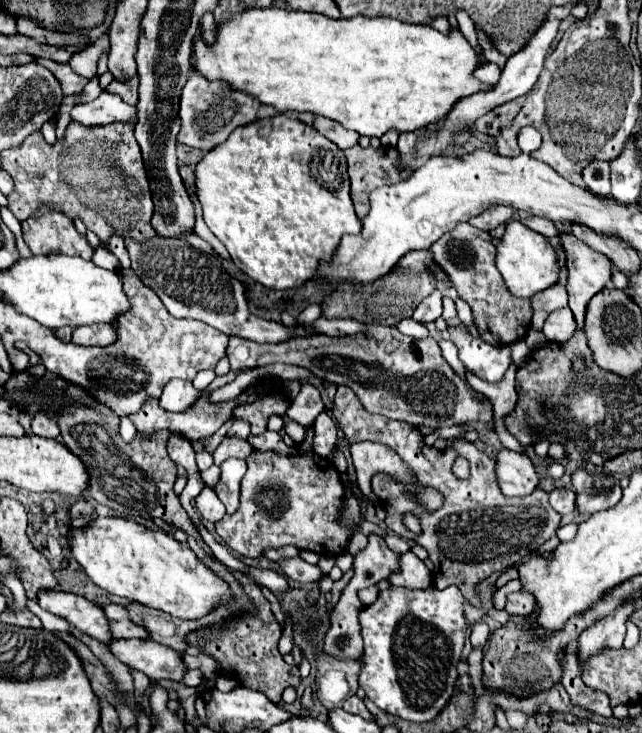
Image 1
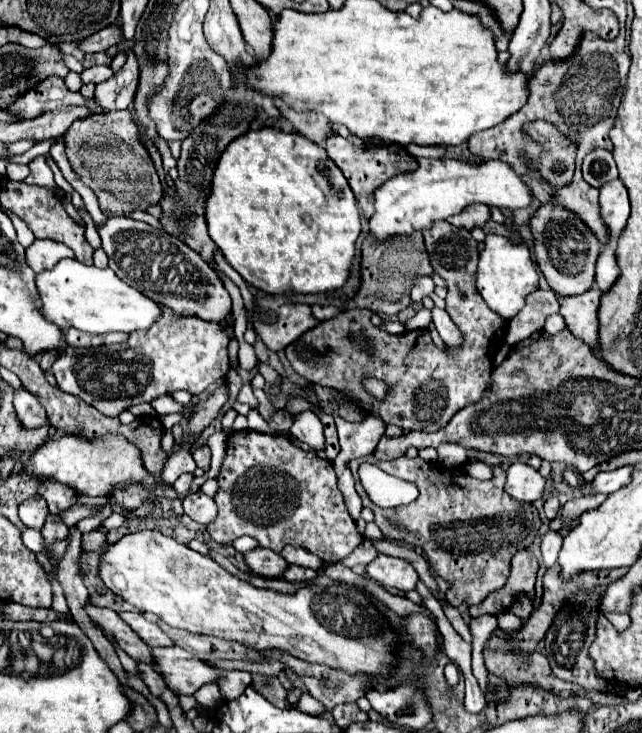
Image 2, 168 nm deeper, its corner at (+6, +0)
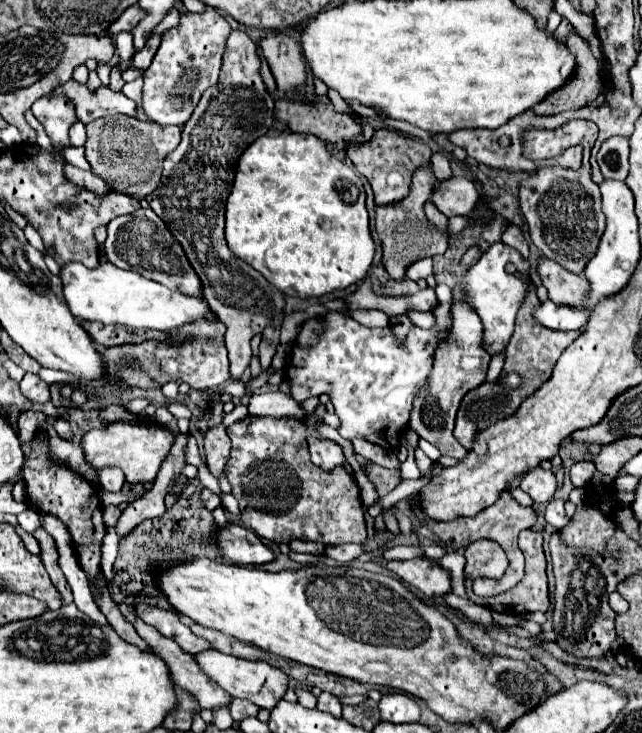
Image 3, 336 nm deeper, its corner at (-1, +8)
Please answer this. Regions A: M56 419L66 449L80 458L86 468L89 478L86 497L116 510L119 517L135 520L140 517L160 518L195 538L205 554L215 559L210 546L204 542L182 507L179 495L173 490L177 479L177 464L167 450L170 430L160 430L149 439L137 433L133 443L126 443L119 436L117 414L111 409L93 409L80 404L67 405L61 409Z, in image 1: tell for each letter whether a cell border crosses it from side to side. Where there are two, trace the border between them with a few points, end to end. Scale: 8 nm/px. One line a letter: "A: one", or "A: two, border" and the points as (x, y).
A: one

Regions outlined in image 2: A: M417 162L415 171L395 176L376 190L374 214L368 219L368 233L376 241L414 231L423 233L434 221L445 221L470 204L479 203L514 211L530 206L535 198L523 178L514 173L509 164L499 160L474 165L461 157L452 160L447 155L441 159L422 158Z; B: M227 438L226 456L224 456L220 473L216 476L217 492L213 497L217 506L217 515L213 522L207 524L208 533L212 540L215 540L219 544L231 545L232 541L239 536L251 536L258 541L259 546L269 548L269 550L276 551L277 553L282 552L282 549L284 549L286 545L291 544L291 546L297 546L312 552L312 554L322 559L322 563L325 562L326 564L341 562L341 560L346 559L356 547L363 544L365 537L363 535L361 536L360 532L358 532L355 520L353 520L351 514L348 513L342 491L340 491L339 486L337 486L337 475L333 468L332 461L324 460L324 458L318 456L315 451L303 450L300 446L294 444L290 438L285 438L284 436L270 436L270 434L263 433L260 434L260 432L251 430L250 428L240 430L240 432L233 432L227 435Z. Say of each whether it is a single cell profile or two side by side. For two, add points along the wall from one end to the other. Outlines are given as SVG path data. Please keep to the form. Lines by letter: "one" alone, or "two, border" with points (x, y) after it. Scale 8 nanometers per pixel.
A: one
B: one

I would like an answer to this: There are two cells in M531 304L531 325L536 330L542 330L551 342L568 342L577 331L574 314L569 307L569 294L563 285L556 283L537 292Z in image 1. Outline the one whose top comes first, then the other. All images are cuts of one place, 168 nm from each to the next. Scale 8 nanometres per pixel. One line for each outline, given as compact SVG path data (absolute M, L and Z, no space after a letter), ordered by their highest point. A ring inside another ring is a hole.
M556 283L550 288L537 292L531 299L533 316L531 325L536 330L543 328L544 321L550 316L551 312L558 310L558 308L569 307L569 294L566 287Z
M570 307L558 308L551 312L541 328L551 342L563 344L577 331L574 314Z

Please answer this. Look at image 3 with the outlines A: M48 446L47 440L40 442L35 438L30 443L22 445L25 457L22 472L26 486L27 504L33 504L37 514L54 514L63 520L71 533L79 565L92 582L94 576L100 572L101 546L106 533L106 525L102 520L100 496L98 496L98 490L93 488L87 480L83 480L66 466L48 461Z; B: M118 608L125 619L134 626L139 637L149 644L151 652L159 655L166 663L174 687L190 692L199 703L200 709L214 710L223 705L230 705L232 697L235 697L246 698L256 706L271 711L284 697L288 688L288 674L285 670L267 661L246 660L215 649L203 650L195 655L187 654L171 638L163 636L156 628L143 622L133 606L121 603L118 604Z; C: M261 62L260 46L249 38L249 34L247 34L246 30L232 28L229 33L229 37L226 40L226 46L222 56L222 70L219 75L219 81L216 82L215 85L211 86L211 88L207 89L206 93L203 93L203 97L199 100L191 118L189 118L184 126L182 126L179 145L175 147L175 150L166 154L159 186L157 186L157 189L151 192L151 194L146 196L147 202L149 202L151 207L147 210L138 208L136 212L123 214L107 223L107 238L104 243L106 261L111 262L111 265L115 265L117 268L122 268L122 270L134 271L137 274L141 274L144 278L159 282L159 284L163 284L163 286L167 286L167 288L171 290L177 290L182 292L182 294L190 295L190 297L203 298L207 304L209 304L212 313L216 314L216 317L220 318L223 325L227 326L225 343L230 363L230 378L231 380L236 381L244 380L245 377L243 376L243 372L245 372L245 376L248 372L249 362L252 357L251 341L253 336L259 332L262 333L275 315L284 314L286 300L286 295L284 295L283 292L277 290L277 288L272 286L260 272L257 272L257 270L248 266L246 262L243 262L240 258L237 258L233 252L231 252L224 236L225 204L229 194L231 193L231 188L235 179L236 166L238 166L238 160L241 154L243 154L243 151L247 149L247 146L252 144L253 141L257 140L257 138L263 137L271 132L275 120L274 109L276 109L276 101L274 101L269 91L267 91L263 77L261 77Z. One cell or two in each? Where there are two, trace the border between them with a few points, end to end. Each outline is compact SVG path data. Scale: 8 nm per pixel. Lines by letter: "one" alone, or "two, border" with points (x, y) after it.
A: one
B: two, border (194, 655), (194, 661), (198, 667), (232, 696)
C: two, border (150, 207), (182, 247), (190, 266), (201, 283), (203, 297)

